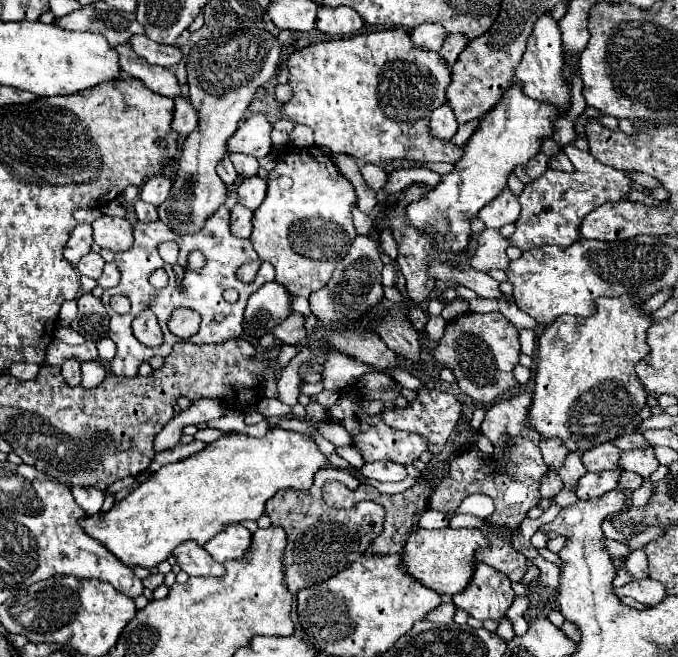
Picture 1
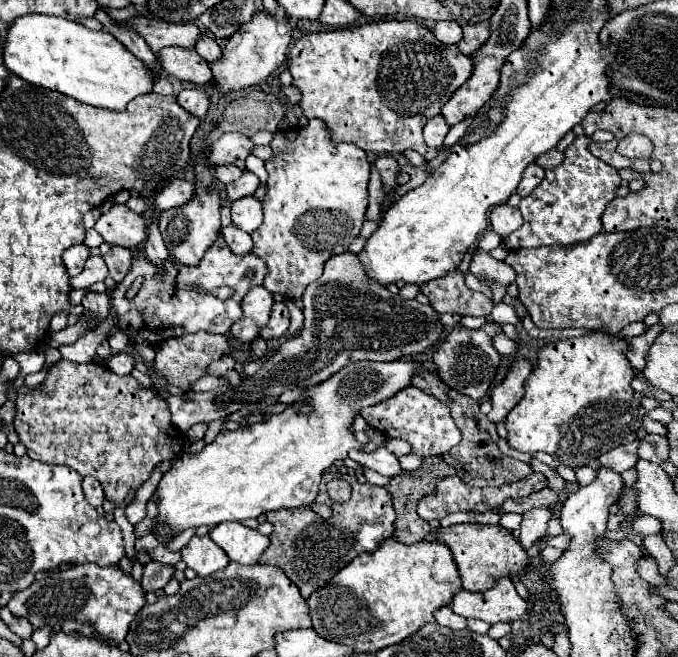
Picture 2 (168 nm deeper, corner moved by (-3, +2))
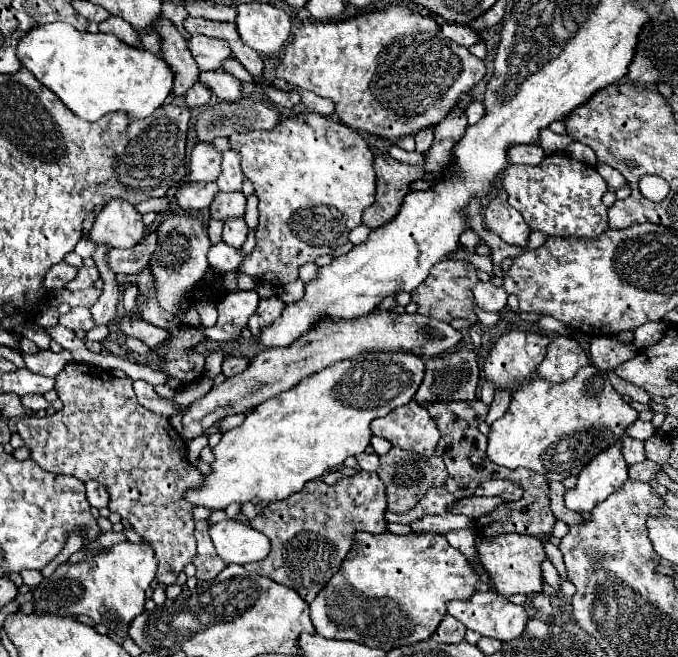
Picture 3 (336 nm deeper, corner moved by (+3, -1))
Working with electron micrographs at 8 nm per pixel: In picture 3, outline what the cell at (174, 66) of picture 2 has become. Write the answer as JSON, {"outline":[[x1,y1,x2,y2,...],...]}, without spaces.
{"outline":[[224,69,202,71,198,81,206,83,206,87,212,89,212,93,216,93,224,101,236,101,242,95,240,81,236,77,232,77,230,73,226,73]]}

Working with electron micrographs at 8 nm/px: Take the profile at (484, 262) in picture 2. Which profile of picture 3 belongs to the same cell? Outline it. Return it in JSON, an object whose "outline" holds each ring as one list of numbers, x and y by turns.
{"outline":[[478,281,472,287,472,293,474,293,474,301,484,311,500,311,508,299,506,289,502,285,494,285,492,281,486,281,486,283]]}

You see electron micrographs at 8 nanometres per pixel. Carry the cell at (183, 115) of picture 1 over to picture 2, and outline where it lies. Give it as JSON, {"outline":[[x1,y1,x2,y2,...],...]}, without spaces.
{"outline":[[192,88,192,90,182,90,178,94,178,102,182,104,182,108,192,112,194,116,204,118,210,106,210,96,202,88]]}

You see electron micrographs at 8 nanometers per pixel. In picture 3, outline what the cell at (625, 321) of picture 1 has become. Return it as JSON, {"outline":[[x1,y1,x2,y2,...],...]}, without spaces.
{"outline":[[588,363,566,383,550,383,548,379,534,377,522,389,514,391,510,407,504,413,504,417,492,423,486,453,494,463,502,467,508,469,528,467,532,471,546,475,548,481,564,481,570,475,578,475,582,467,586,467,586,463,590,463,590,459,596,457,602,449,612,447,616,441,620,441,626,429,636,419,638,411,622,401,622,397,610,383,607,372,600,371,598,367]]}

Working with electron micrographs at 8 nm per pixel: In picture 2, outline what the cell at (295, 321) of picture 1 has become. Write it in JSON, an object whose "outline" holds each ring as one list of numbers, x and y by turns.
{"outline":[[274,302,272,312,270,312,270,320,268,320,268,324,260,330,260,336,262,336,262,338,266,338,266,340,280,338,280,336,284,336,284,334,286,334,288,324,290,324,288,308,286,308,282,302]]}

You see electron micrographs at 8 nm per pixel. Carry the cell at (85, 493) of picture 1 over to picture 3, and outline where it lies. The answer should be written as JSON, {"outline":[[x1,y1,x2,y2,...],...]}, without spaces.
{"outline":[[88,481,86,483,86,497,88,497,88,503,92,507,96,507,96,509,102,509,102,507,108,505,106,489,100,483,96,483,96,481]]}

